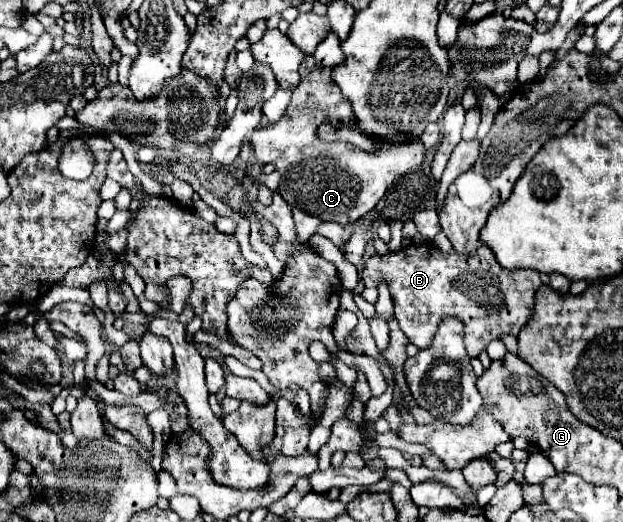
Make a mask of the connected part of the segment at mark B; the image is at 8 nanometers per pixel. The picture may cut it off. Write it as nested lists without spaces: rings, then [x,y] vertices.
[[[479,242],[475,254],[457,254],[455,250],[445,254],[433,244],[411,244],[407,248],[401,248],[399,252],[387,254],[387,256],[373,254],[365,264],[361,280],[367,288],[377,286],[379,280],[385,280],[389,284],[399,326],[405,332],[405,336],[409,338],[409,342],[413,342],[421,350],[425,346],[429,346],[429,342],[433,340],[433,334],[437,330],[437,322],[441,320],[441,316],[445,316],[445,314],[461,316],[461,320],[465,322],[465,348],[469,350],[471,358],[477,358],[487,348],[487,344],[491,340],[497,340],[503,334],[519,336],[521,328],[533,316],[535,292],[541,286],[539,274],[533,270],[505,270],[495,260],[493,250],[489,246],[485,246],[483,242]]]

